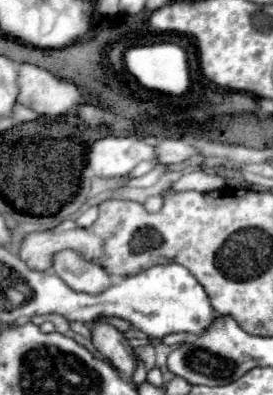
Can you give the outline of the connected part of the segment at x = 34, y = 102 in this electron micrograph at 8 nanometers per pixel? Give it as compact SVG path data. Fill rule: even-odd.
M21 63L17 83L17 103L37 111L39 115L57 117L83 103L83 95L75 83L63 81L31 63Z

